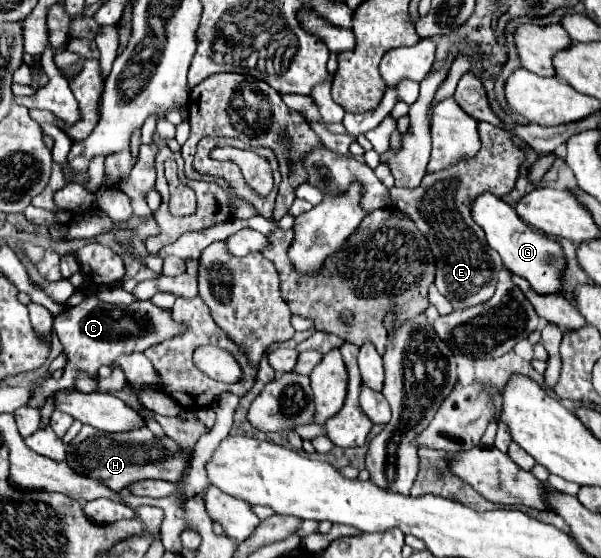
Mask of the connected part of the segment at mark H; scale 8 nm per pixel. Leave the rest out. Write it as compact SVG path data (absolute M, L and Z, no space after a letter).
M82 426L72 442L76 442L76 448L70 448L66 452L66 464L70 464L70 468L74 468L74 472L82 476L100 480L114 492L146 478L178 482L188 466L186 454L170 438L154 438L154 434L146 426L142 426L140 430L118 434L98 432L92 426Z

